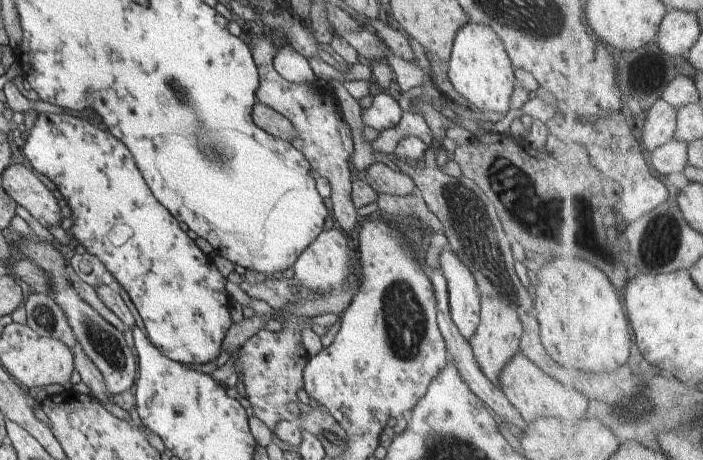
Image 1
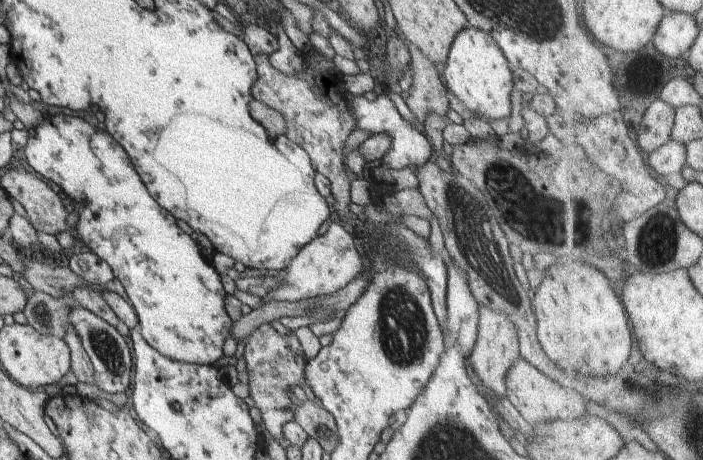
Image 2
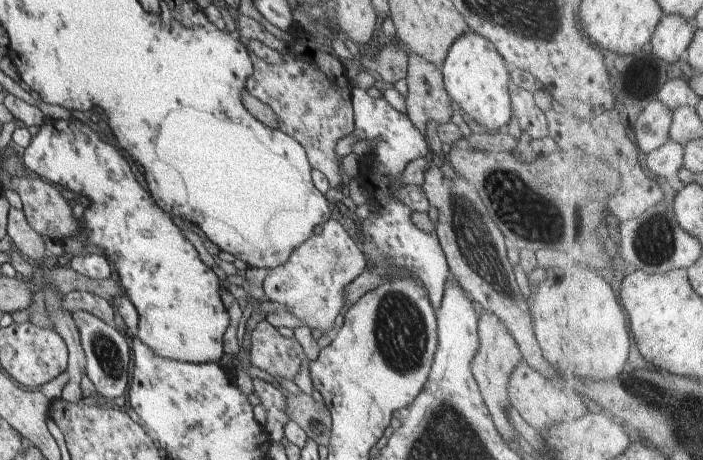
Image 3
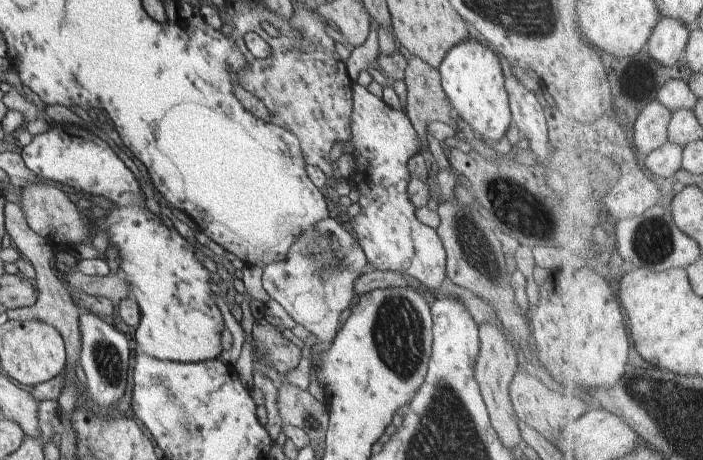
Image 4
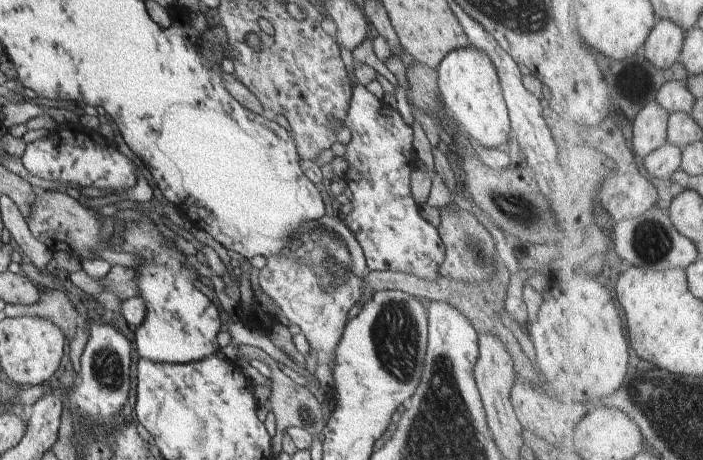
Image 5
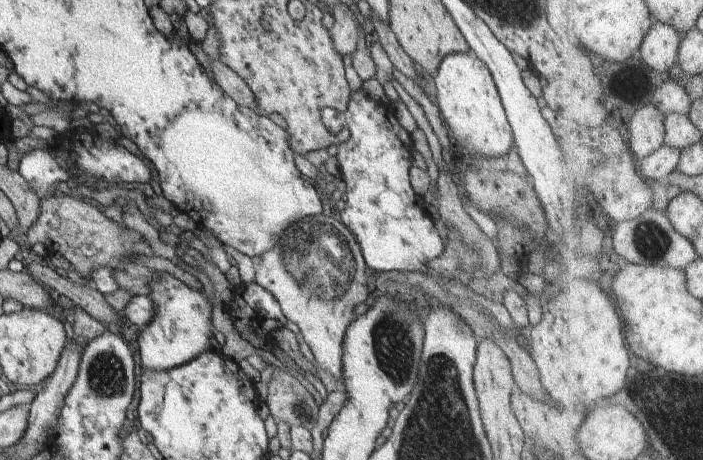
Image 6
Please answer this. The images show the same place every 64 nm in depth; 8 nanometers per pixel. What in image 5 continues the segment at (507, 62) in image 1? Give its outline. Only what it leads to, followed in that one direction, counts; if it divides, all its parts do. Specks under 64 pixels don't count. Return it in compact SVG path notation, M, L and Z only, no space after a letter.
M469 44L451 50L436 69L437 83L450 129L464 132L468 138L471 136L476 139L475 142L482 144L488 154L494 154L499 159L502 152L507 150L511 122L501 82L490 57Z

